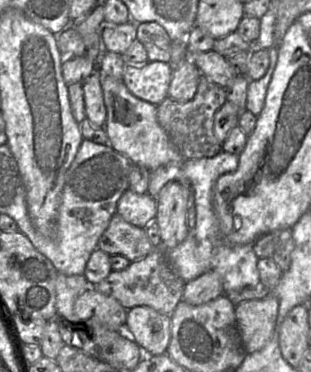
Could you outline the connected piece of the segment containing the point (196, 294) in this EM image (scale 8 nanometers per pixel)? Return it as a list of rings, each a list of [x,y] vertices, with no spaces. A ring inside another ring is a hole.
[[[209,270],[185,284],[182,300],[197,306],[210,302],[222,294],[222,276],[217,271]]]

